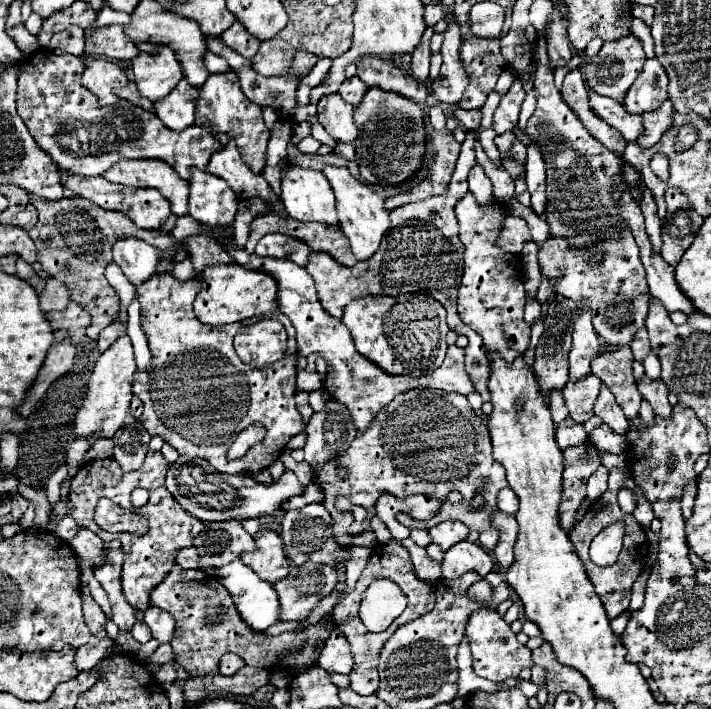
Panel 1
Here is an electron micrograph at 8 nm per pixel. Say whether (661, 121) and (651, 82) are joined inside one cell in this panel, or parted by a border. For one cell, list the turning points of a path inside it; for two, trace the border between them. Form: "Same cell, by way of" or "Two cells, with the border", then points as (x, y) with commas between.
Two cells, with the border (642, 115), (643, 113), (656, 111), (669, 98)

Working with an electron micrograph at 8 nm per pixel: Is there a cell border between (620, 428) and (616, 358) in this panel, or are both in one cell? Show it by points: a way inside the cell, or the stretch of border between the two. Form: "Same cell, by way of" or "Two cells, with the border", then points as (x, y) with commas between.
Two cells, with the border (602, 384), (605, 384), (609, 391), (613, 393), (625, 417), (630, 422)

